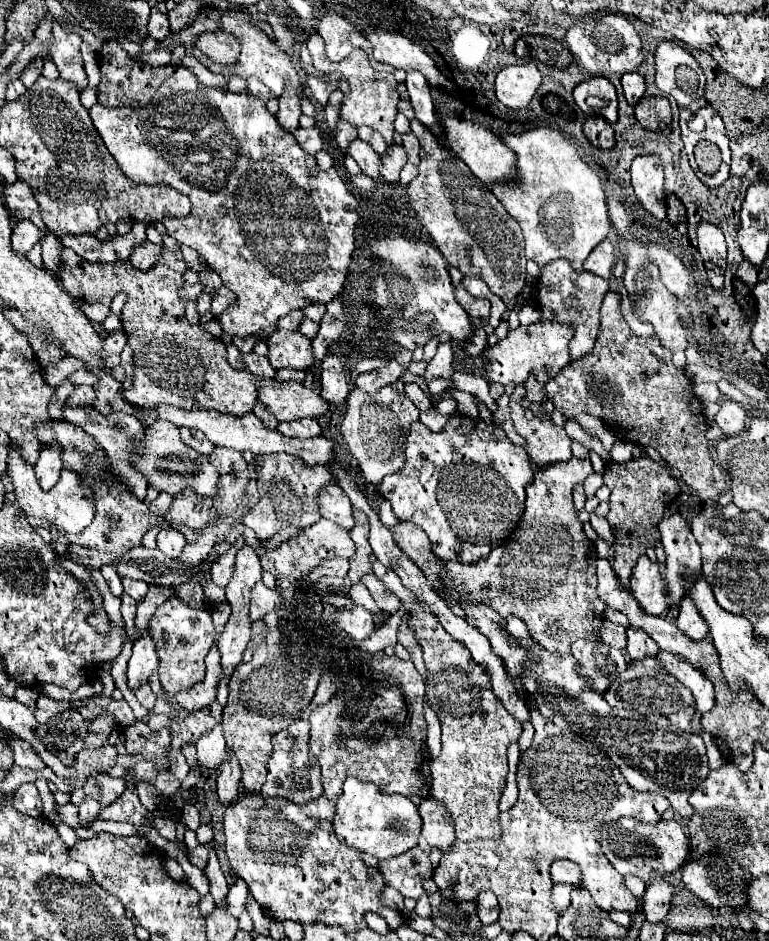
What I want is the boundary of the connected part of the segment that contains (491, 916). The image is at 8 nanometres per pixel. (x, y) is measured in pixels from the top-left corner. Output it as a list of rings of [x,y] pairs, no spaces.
[[[482,892],[478,896],[478,920],[482,924],[492,924],[498,920],[500,906],[496,902],[496,896],[492,892]]]

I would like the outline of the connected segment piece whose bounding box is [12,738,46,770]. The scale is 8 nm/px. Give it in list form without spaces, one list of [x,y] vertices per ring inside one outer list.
[[[16,738],[12,748],[14,748],[14,758],[16,758],[18,766],[26,766],[26,768],[32,768],[32,770],[44,770],[46,768],[42,758],[36,754],[36,750],[26,740]]]

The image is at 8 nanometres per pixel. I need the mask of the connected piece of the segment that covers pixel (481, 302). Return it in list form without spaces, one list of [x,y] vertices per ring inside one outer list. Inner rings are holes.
[[[462,284],[456,286],[456,300],[460,302],[460,306],[472,316],[472,318],[480,318],[480,320],[488,320],[490,315],[491,304],[486,298],[474,298],[470,296]]]

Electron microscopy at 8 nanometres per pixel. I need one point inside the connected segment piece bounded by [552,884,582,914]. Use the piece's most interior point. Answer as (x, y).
(561, 893)

